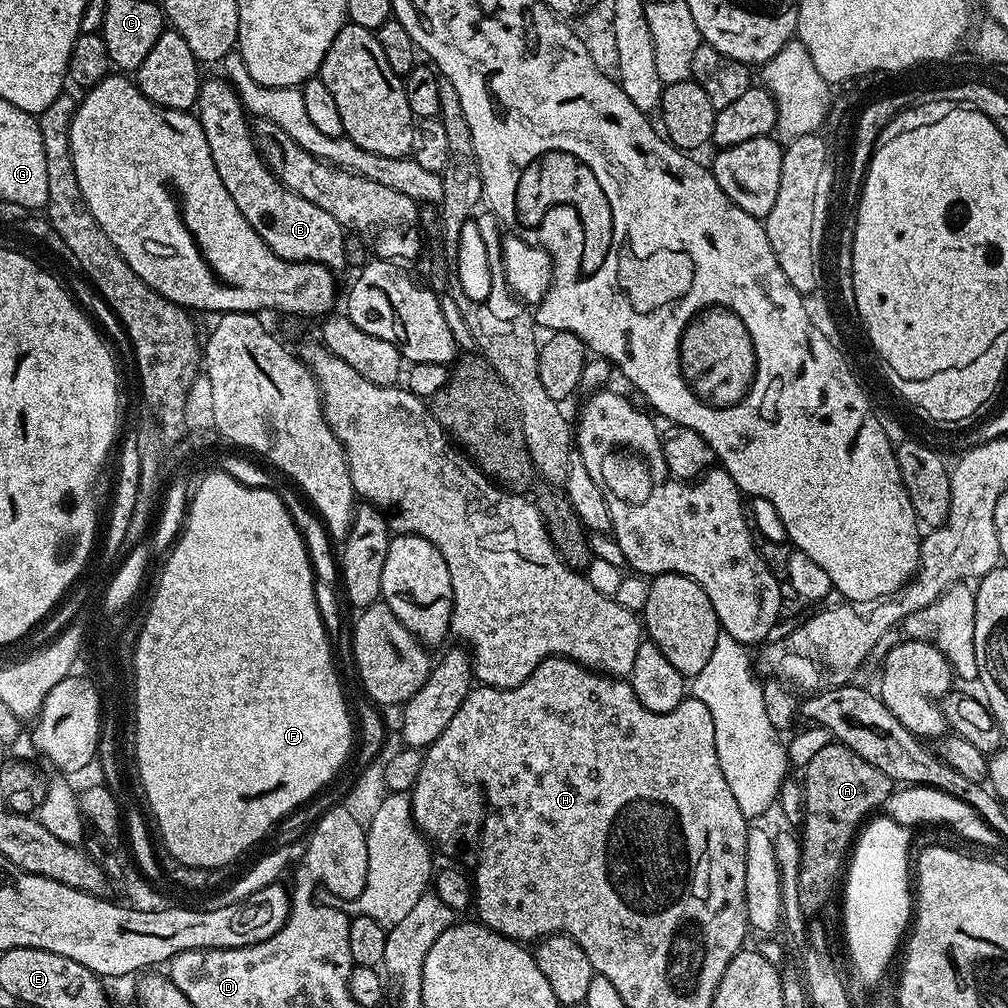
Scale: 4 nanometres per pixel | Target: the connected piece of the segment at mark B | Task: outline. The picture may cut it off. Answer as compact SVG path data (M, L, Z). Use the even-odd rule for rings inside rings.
M205 79L200 85L200 93L196 99L195 115L200 121L202 130L206 134L206 142L210 146L210 154L214 158L214 166L218 170L218 178L222 178L222 186L230 190L230 198L234 198L234 206L242 210L242 218L254 226L254 230L274 250L274 254L283 260L309 260L314 264L325 264L333 270L340 270L344 264L344 236L345 229L326 210L314 206L314 202L306 202L289 188L283 188L276 180L276 175L264 165L256 141L252 139L250 116L240 101L236 89L228 83L227 79Z

